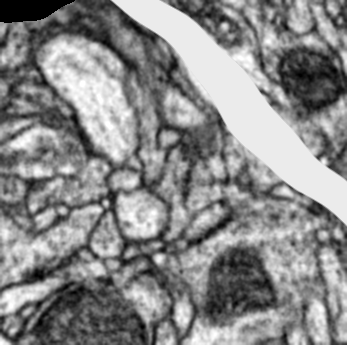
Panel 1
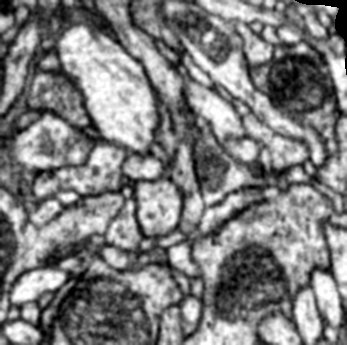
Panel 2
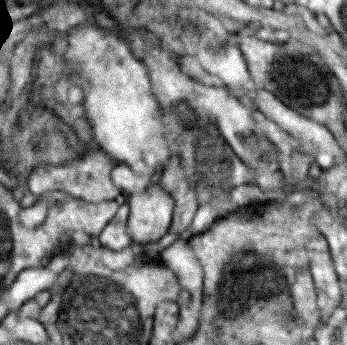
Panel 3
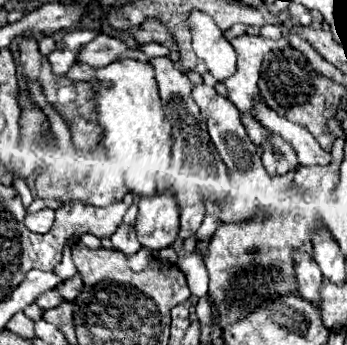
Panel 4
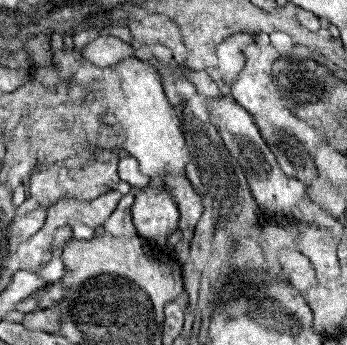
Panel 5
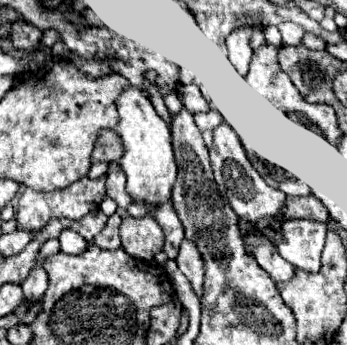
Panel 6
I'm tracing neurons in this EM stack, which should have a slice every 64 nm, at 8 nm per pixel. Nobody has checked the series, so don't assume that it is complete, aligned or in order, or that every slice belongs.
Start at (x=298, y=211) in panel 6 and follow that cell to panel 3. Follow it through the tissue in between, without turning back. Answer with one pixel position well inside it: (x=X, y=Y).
(x=344, y=181)

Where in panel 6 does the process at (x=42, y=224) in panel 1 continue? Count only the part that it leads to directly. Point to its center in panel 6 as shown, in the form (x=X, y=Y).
(x=12, y=244)

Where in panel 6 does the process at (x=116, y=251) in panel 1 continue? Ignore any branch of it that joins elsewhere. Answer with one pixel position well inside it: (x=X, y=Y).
(x=109, y=239)

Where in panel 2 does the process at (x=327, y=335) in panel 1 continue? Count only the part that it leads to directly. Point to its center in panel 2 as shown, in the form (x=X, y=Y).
(x=330, y=304)

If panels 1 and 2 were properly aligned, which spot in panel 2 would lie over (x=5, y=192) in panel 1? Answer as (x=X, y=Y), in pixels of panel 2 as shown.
(x=13, y=181)

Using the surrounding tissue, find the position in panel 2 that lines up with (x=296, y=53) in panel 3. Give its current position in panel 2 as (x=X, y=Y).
(x=296, y=54)

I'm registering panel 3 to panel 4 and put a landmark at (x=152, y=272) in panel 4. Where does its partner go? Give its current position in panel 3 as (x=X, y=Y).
(x=136, y=266)

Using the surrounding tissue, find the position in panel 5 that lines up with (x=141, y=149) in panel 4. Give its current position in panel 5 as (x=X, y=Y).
(x=152, y=147)

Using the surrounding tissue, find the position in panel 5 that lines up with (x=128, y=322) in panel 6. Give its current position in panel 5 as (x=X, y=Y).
(x=147, y=319)

